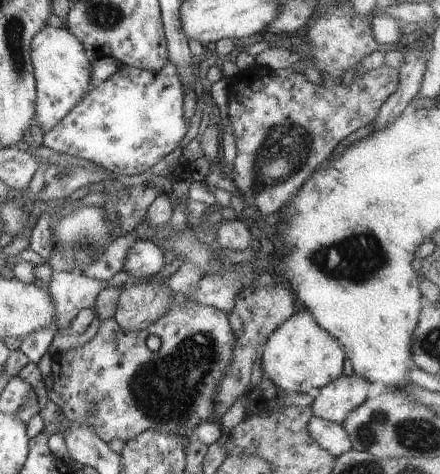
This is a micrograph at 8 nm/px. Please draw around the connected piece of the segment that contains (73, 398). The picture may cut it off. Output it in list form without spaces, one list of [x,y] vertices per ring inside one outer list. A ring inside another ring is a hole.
[[[195,302],[175,306],[141,332],[123,331],[114,318],[101,321],[95,338],[91,338],[83,346],[52,356],[53,386],[48,390],[49,400],[71,422],[93,428],[95,434],[101,441],[105,440],[105,443],[110,443],[113,439],[121,439],[127,443],[147,430],[175,433],[183,438],[193,439],[193,428],[201,422],[216,422],[211,418],[212,400],[215,400],[219,384],[225,378],[229,364],[233,362],[233,348],[237,344],[237,336],[227,315],[221,310]],[[150,334],[158,336],[163,342],[157,352],[151,352],[146,346]],[[91,406],[98,406],[98,413],[95,410],[95,414],[91,414]]]

